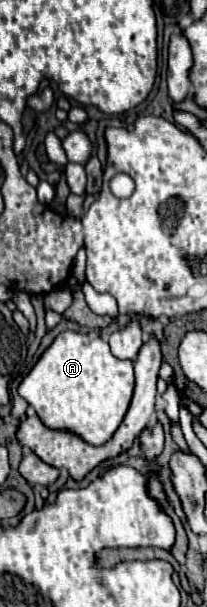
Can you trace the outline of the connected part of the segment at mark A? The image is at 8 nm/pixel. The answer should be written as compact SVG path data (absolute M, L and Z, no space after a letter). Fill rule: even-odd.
M70 330L54 338L18 386L18 394L36 410L46 428L72 432L92 446L110 440L128 410L132 390L134 372L130 360L118 360L100 336L90 338Z

